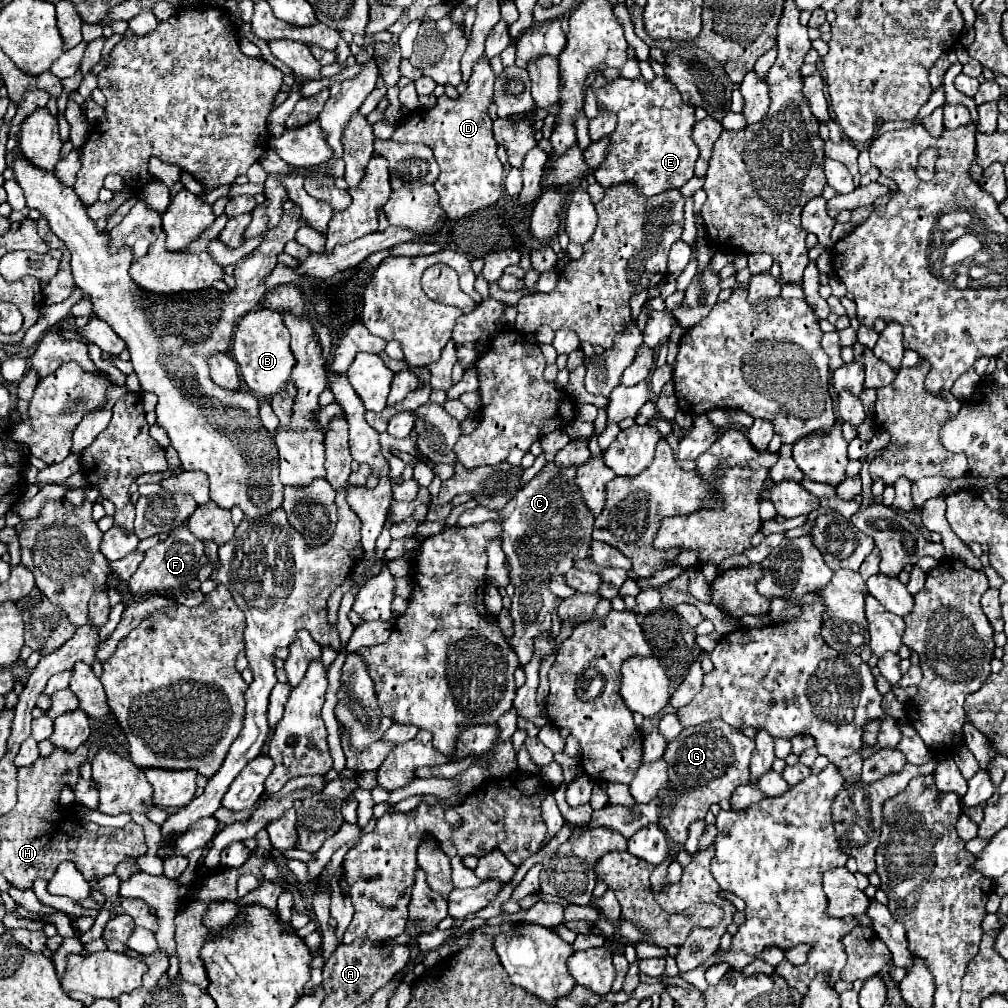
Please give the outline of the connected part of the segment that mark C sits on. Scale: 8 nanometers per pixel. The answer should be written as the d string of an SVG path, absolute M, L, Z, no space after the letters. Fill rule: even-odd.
M548 462L500 512L488 510L484 506L476 506L474 510L466 510L456 526L474 526L478 522L500 522L502 530L504 530L504 544L502 550L506 554L508 566L510 566L510 580L516 588L514 596L512 596L512 606L510 606L510 616L514 620L514 638L508 642L520 664L524 666L534 652L532 646L532 638L540 632L548 632L552 626L552 612L554 608L558 608L560 598L554 596L548 588L550 584L550 576L552 574L566 574L578 560L584 560L588 556L590 550L590 542L592 542L592 528L594 528L594 514L590 512L590 508L586 508L586 502L582 500L582 494L578 492L578 486L574 484L576 480L576 468L558 468L558 464Z

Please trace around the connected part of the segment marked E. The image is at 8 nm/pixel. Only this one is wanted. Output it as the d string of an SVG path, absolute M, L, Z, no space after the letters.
M596 74L592 90L598 98L598 106L618 116L618 126L610 134L612 144L606 160L594 174L596 182L604 188L634 182L644 196L654 196L668 188L682 188L694 176L694 162L698 160L698 148L690 138L696 122L694 106L680 98L680 92L668 78L656 76L652 82L644 78L616 78L606 82L602 74Z

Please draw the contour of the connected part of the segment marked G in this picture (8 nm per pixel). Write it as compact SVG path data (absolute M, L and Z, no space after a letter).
M714 720L700 726L690 726L672 740L664 752L664 758L670 766L670 788L666 796L652 800L648 804L636 804L634 808L624 806L604 806L594 812L594 828L606 826L618 830L622 836L630 838L638 828L646 824L658 824L668 832L668 838L676 844L686 842L688 826L704 818L712 804L720 800L730 800L732 792L740 784L750 780L750 758L754 752L754 740L744 736L740 730L730 728L722 720Z

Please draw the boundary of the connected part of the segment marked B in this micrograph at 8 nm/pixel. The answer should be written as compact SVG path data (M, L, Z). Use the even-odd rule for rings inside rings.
M262 308L256 312L248 312L234 332L232 342L232 354L234 360L240 366L240 374L248 388L258 396L274 396L286 388L286 382L290 380L290 372L294 368L294 356L290 350L290 334L284 326L282 314Z

